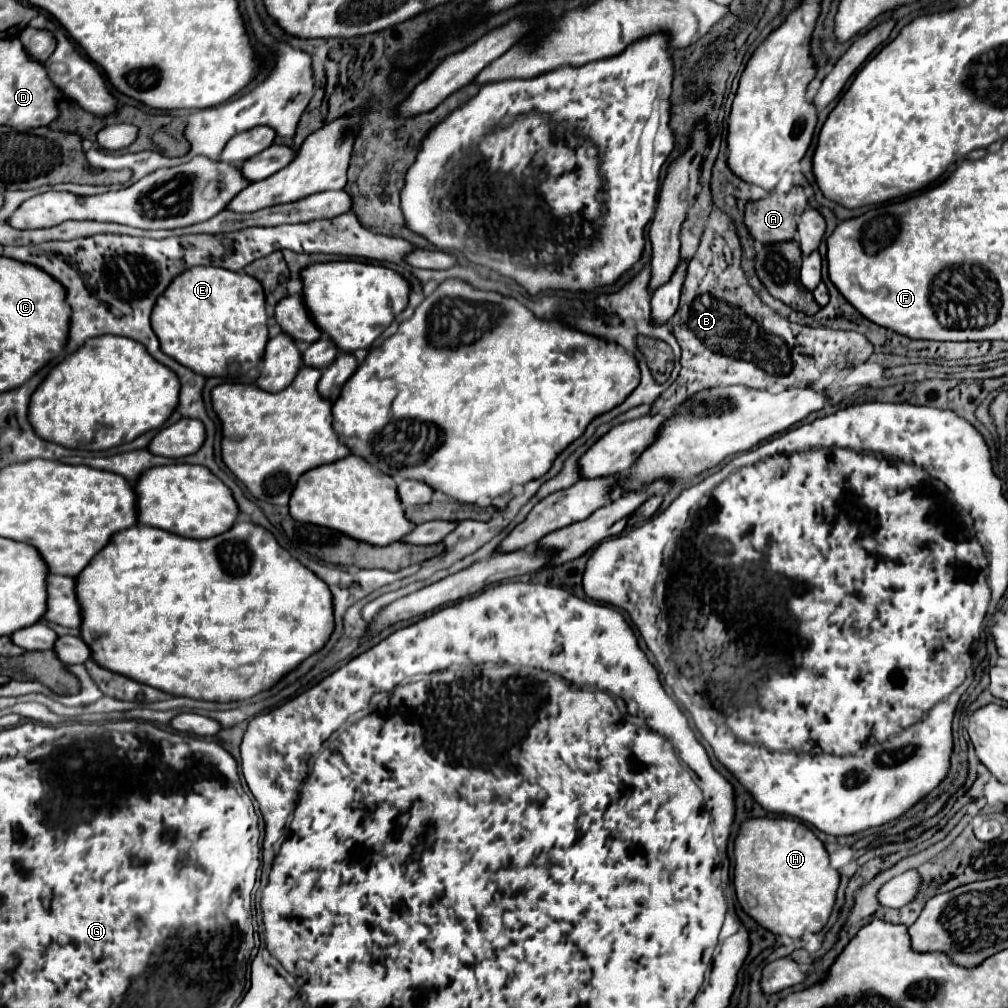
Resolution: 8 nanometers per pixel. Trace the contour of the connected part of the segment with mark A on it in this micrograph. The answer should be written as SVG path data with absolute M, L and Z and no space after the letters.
M792 187L788 193L772 191L760 201L746 203L746 225L760 243L790 241L796 233L796 215L806 207L802 187Z

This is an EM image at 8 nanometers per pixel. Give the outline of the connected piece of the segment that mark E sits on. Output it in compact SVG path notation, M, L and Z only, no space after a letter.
M192 267L190 271L176 275L166 291L156 299L150 323L156 337L160 339L160 349L184 367L190 367L194 373L204 377L216 375L236 379L258 367L268 341L266 319L264 291L254 277L222 267Z

